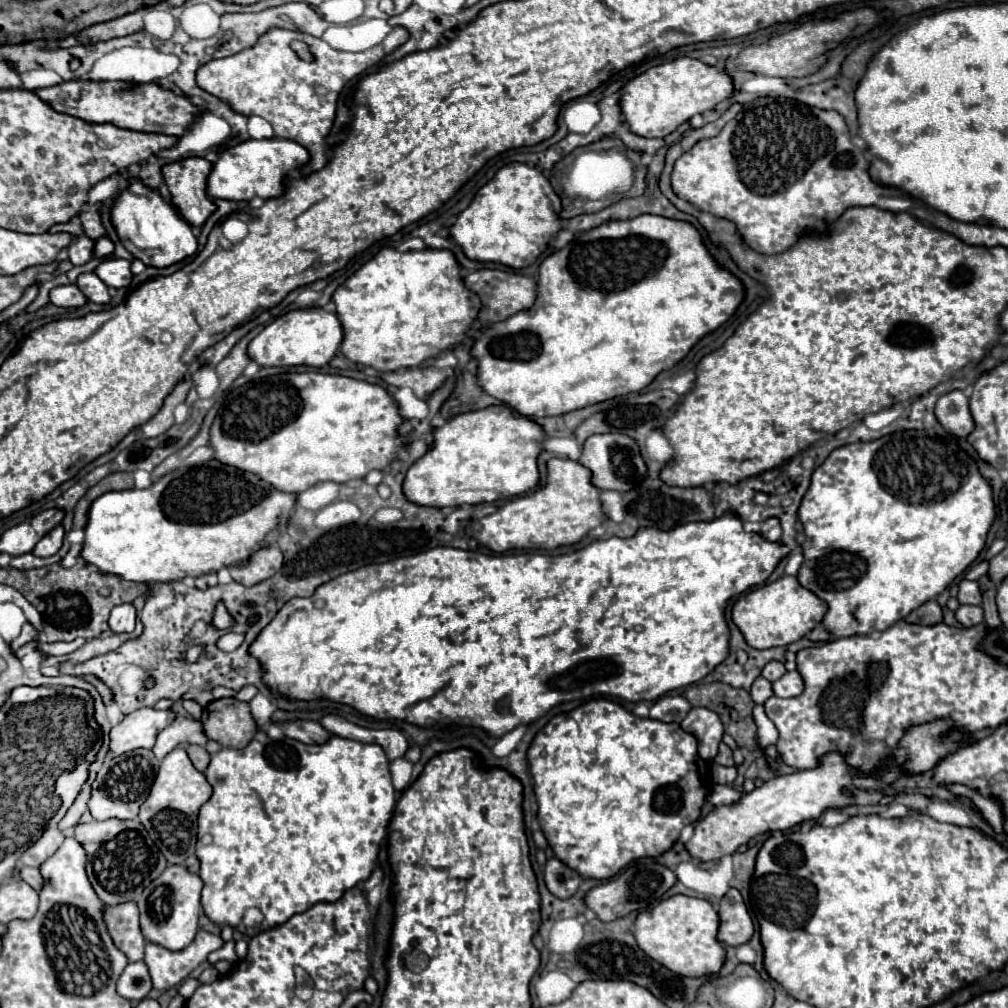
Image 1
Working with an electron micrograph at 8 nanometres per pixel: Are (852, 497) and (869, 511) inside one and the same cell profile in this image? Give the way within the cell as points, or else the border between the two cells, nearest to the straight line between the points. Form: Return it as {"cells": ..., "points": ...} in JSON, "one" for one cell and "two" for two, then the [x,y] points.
{"cells":"one","points":[[862,501]]}

